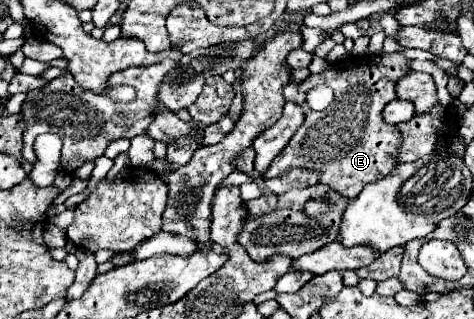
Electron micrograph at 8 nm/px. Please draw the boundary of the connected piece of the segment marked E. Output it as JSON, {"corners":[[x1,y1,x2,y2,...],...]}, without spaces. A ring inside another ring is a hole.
{"corners":[[400,53,348,57,340,63,332,63,332,69,310,75,304,83,284,87,284,99,294,101,304,109,306,121,290,139,290,143,276,155,262,179,272,179,296,167,312,169,320,173,320,183,332,187,346,199,354,199,366,183,378,181,390,175,398,165,400,131,396,125,388,125,382,119,386,103,396,99,396,81,406,75,408,59],[316,85,328,85,334,89,334,101,324,111,312,111,306,103,306,91]]}

